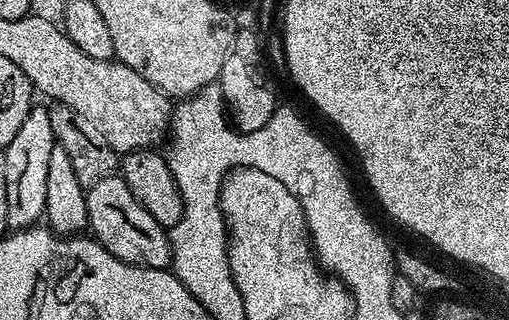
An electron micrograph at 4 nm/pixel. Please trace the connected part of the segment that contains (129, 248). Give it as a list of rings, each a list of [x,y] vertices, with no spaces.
[[[119,173],[101,177],[87,193],[87,221],[93,238],[105,250],[134,267],[171,267],[171,241],[168,228],[155,220],[155,211],[145,208],[133,197]]]

